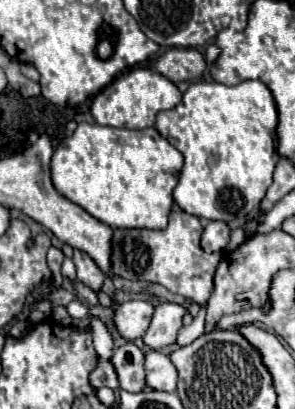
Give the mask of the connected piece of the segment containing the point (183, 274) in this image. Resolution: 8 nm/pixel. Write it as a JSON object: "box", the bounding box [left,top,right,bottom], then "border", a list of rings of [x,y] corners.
{"box":[112,207,222,305],"border":[[[174,207],[170,223],[162,231],[150,229],[114,229],[112,235],[112,275],[128,281],[160,283],[168,291],[186,297],[196,305],[206,305],[214,289],[214,271],[222,259],[220,253],[208,255],[200,249],[202,225],[194,215]]]}

